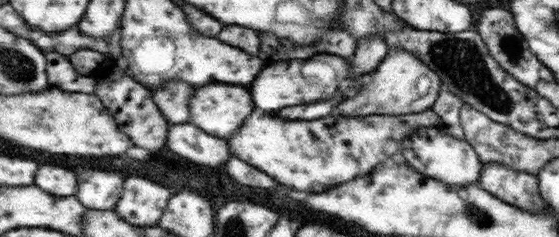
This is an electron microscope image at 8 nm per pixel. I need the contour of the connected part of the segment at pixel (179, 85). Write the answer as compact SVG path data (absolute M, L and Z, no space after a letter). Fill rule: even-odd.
M184 81L166 85L165 89L153 91L153 97L169 122L173 124L187 124L191 122L191 98L195 96L195 88Z

